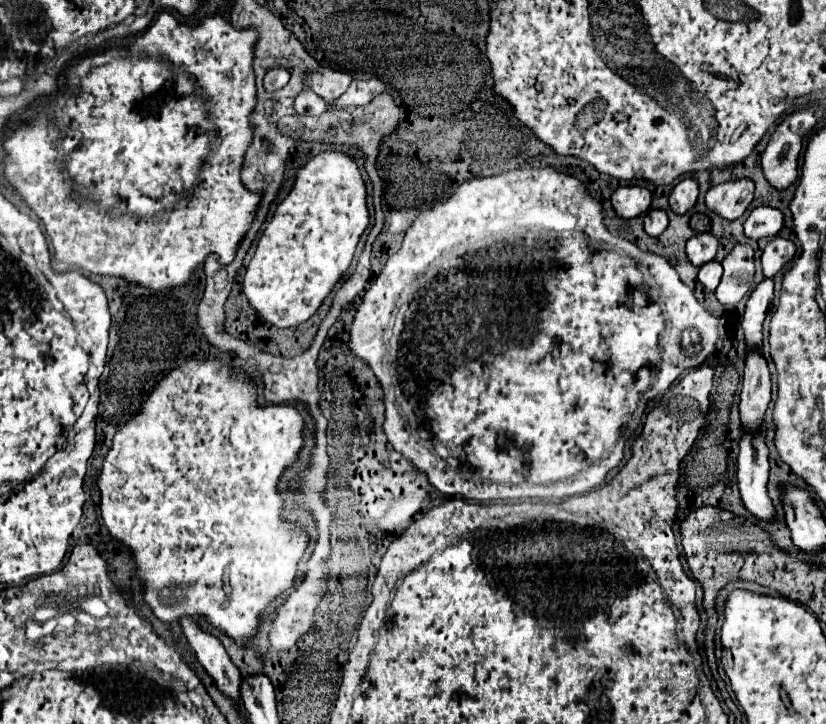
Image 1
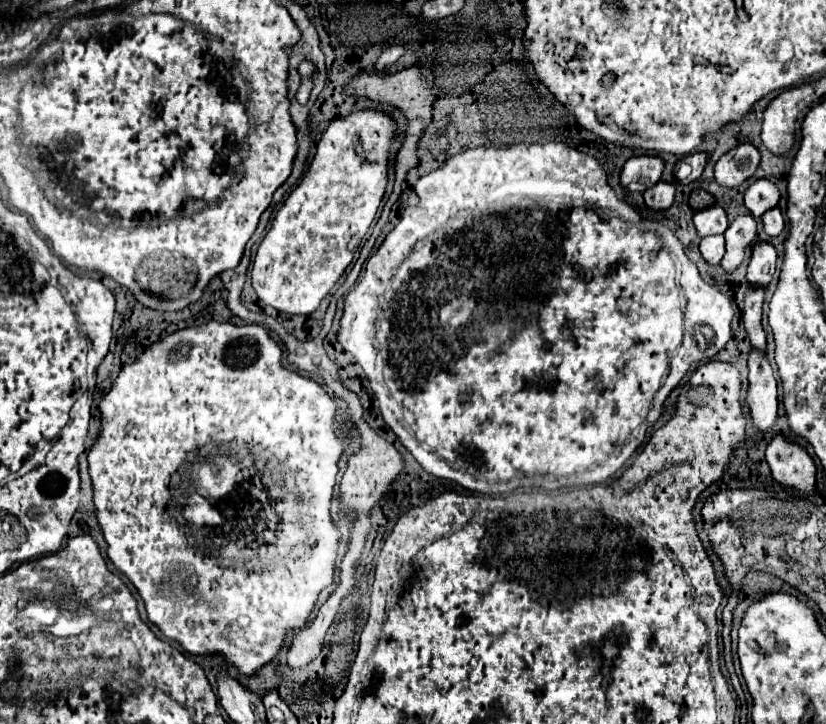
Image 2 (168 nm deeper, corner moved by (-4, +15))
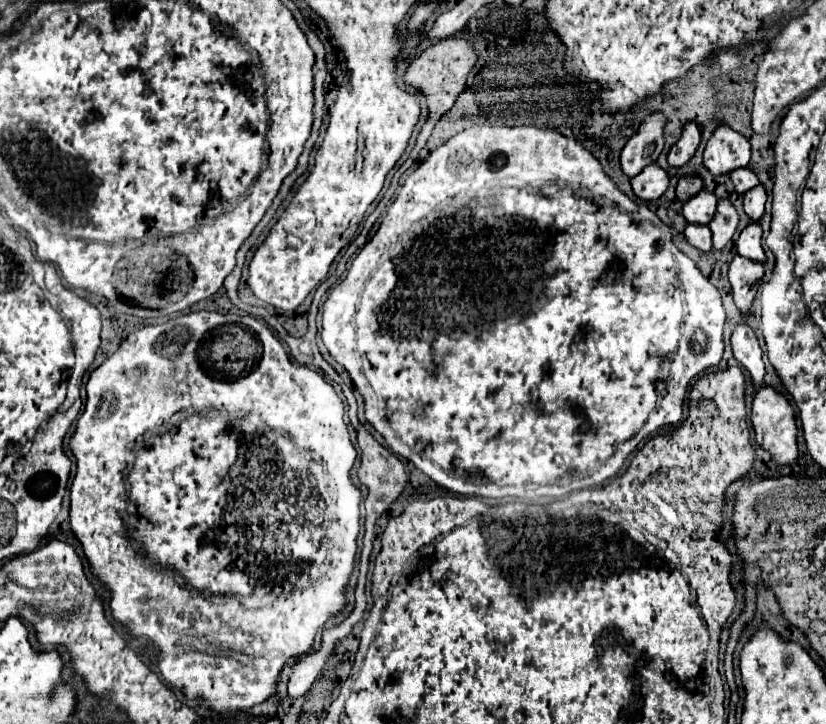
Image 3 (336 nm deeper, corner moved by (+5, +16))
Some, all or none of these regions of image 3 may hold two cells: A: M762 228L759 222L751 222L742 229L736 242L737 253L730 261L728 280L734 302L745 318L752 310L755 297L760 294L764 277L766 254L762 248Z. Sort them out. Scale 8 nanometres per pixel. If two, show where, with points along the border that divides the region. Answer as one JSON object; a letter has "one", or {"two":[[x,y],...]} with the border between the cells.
{"A":{"two":[[737,253],[750,259],[763,263]]}}

